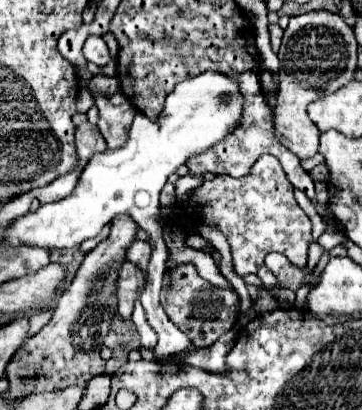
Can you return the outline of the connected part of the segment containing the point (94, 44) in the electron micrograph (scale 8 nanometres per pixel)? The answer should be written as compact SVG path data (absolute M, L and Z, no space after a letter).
M91 35L85 45L83 45L83 55L87 61L95 63L95 65L105 65L111 57L109 57L109 49L107 49L107 43L103 41L103 37L99 35Z

